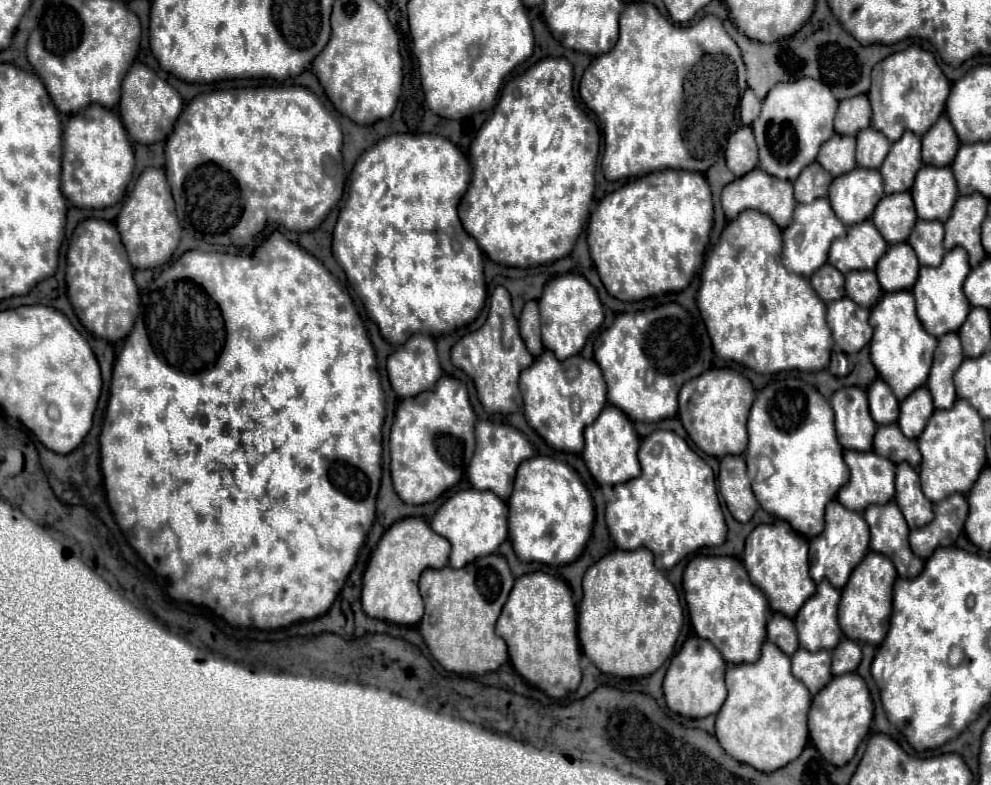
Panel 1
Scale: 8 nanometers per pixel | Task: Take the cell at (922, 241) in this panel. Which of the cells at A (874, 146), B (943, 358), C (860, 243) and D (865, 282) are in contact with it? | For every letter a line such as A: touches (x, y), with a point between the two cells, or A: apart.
A: apart
B: apart
C: apart
D: apart

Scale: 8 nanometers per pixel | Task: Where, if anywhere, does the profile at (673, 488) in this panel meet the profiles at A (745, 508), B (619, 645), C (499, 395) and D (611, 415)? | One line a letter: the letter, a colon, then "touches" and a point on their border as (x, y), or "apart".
A: touches (718, 490)
B: touches (649, 550)
C: apart
D: touches (640, 467)

